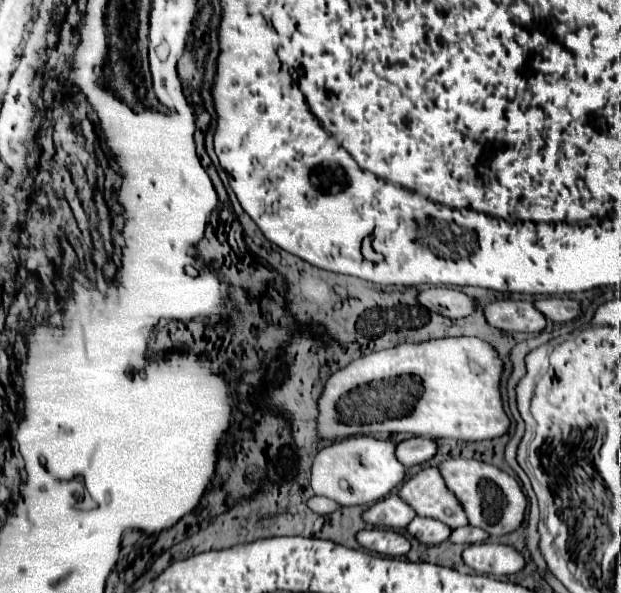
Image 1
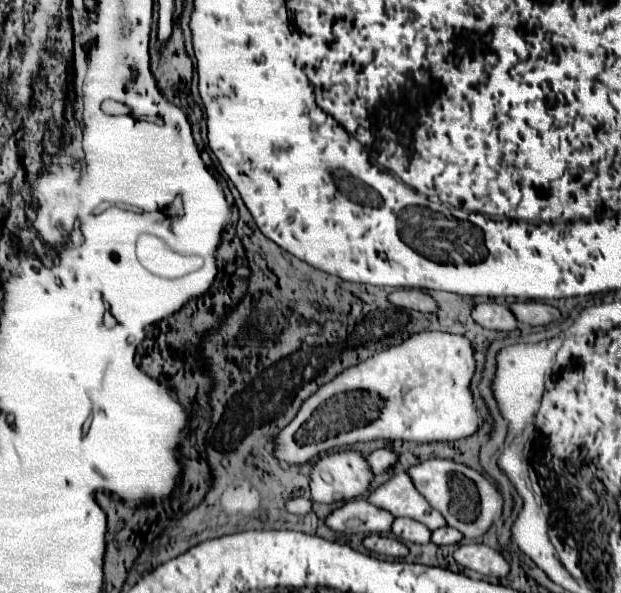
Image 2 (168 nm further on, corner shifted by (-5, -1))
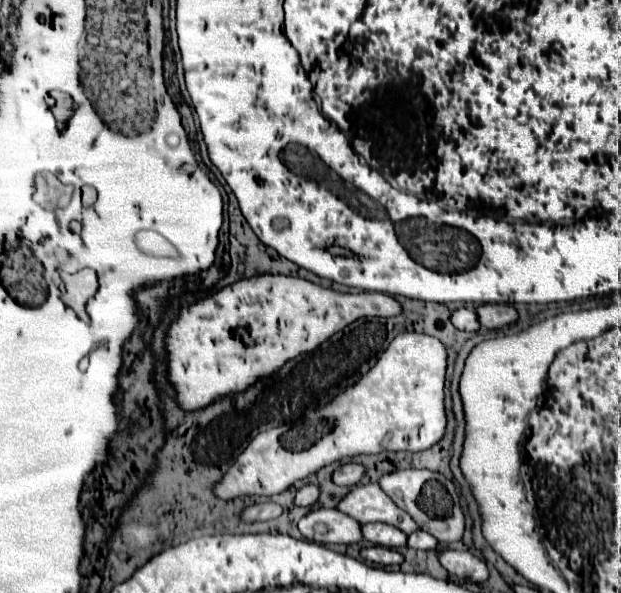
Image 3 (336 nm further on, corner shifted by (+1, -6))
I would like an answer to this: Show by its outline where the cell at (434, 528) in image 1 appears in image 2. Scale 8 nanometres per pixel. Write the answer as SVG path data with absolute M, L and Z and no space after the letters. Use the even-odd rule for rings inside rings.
M396 518L392 532L400 540L408 540L408 542L416 542L416 544L428 544L432 538L432 530L424 528L422 524L418 524L412 518Z

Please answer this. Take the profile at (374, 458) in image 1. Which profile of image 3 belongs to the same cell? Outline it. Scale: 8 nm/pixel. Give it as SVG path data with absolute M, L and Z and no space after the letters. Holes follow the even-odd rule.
M304 485L302 489L298 489L294 503L296 505L314 505L318 501L318 487L316 485Z

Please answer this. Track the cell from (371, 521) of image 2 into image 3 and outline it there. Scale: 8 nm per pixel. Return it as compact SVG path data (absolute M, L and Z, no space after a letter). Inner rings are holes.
M316 509L298 521L300 533L314 543L334 543L352 545L362 541L362 531L358 521L338 513L336 509Z

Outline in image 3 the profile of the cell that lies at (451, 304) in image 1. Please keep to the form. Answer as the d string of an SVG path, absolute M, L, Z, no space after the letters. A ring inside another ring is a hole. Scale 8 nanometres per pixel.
M262 273L250 279L240 279L220 291L202 297L200 301L180 307L176 319L170 323L170 329L164 335L164 349L166 349L166 363L168 373L166 379L176 391L176 403L182 411L204 409L210 401L218 401L218 397L228 397L228 393L242 393L260 381L262 377L270 377L282 367L286 361L310 353L328 341L334 333L344 329L346 325L354 323L360 317L394 317L402 311L400 303L384 293L340 293L326 289L322 285L314 285L306 279L280 275L280 273ZM246 327L252 333L252 341L244 343L238 329Z

